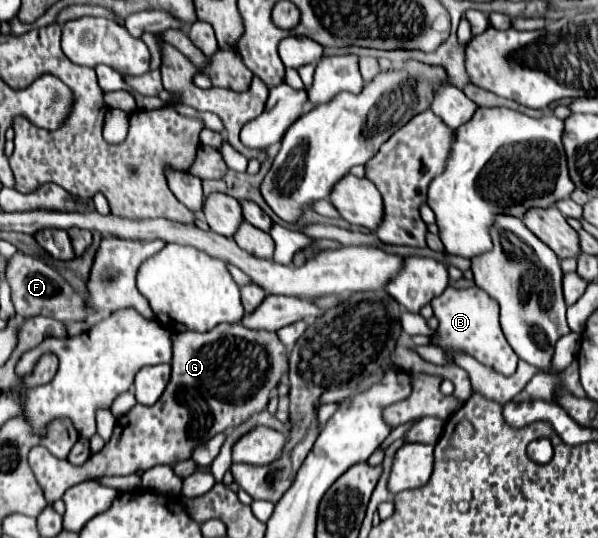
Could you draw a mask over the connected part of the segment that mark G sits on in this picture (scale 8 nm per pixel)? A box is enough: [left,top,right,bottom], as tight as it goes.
[29,323,289,503]

